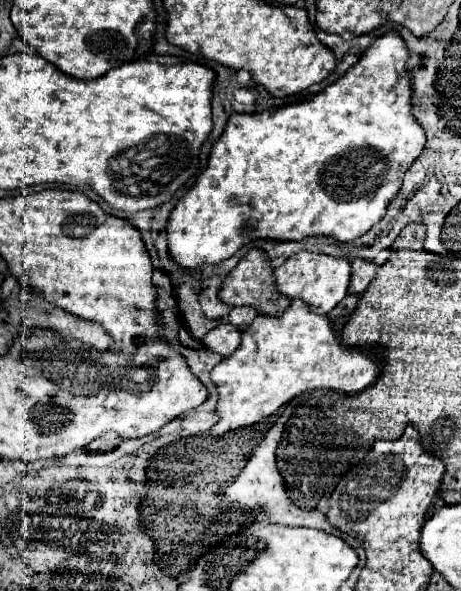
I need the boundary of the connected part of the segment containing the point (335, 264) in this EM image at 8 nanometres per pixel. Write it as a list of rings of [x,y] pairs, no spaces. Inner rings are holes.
[[[299,251],[275,269],[277,289],[289,299],[303,299],[317,313],[329,313],[349,291],[351,285],[351,261],[345,257],[333,257],[325,253]]]

